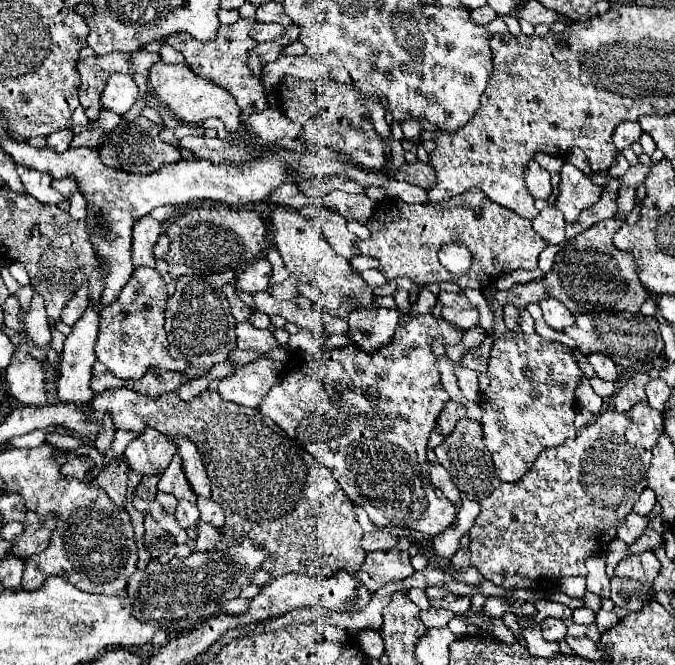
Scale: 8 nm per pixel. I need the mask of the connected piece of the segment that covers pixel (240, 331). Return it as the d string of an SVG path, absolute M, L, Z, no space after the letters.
M238 323L235 333L237 348L240 350L254 349L260 351L262 355L268 355L274 347L280 347L280 343L268 329L256 329L250 323Z

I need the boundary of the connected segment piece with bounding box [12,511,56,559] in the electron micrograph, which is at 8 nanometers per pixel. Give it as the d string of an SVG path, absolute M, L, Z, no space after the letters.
M28 511L26 519L24 519L24 531L12 543L12 553L20 559L40 553L48 545L50 531L54 529L54 525L56 525L54 517L46 517L46 521L40 523L38 515Z

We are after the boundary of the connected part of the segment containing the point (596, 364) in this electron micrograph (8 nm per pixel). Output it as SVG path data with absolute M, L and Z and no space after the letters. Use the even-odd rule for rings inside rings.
M592 353L592 355L588 355L588 363L596 369L596 373L598 373L600 379L604 379L604 381L616 381L616 377L618 377L616 365L614 365L614 361L608 355L604 355L604 353Z

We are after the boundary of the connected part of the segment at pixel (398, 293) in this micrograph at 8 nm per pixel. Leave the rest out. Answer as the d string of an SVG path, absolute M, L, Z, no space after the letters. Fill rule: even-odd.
M396 289L394 293L392 293L392 297L394 297L394 301L396 301L396 305L398 305L398 309L402 311L402 313L408 313L410 311L410 303L408 303L408 293L406 293L406 289Z

